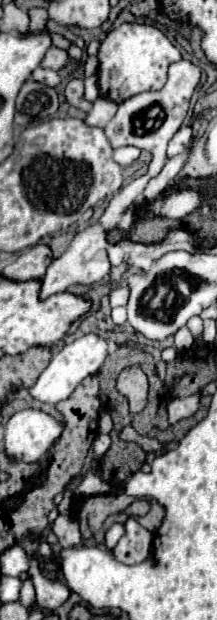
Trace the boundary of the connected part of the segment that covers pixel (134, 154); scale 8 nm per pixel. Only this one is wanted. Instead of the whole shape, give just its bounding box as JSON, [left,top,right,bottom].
[114,147,140,167]

